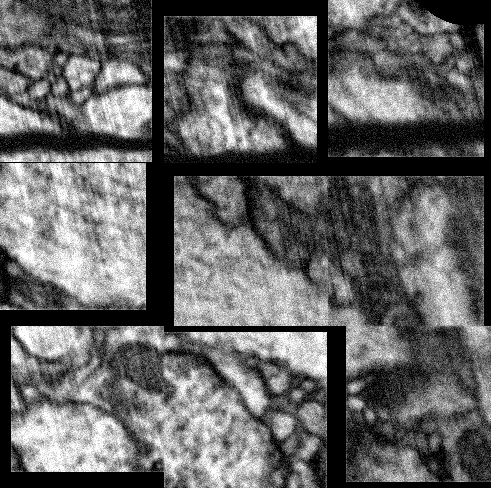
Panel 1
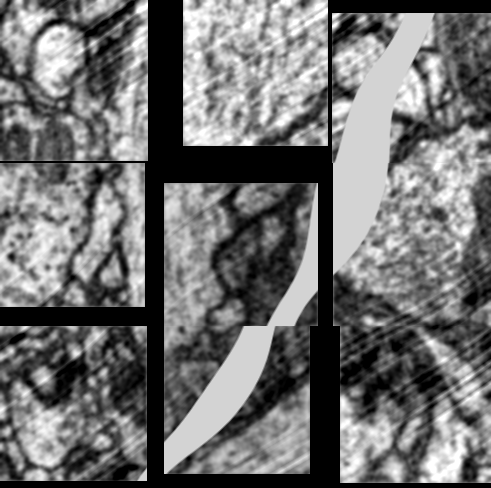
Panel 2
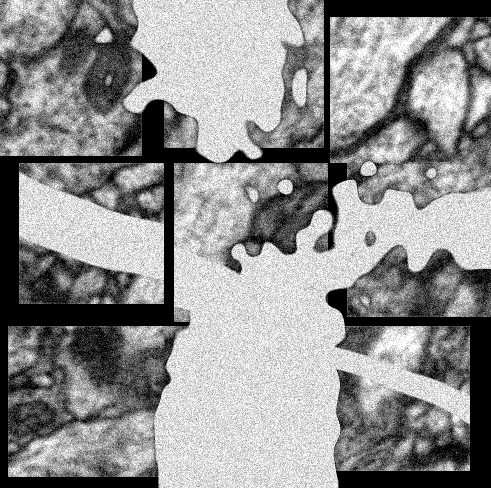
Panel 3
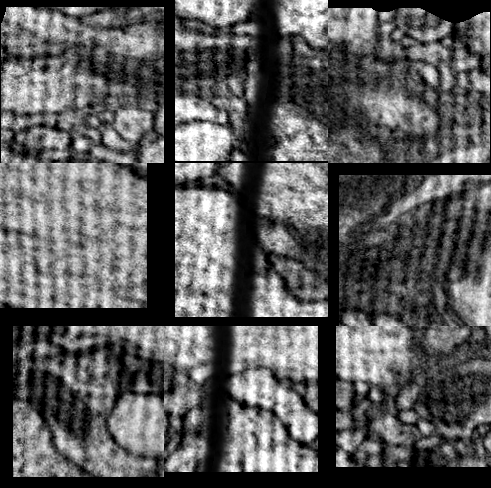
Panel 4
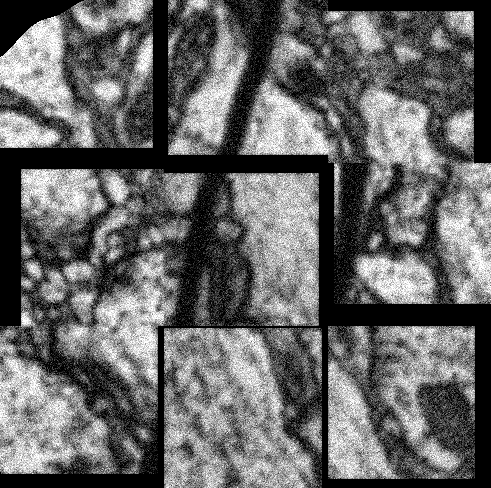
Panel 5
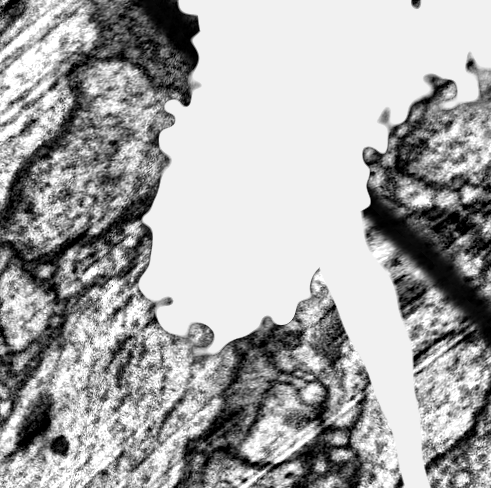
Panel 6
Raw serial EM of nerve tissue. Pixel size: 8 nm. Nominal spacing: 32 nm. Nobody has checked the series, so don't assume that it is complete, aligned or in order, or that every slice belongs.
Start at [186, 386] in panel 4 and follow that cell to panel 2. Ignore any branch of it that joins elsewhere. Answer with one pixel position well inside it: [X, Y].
[91, 92]

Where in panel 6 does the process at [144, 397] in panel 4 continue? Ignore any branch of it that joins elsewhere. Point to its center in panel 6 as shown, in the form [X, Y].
[287, 429]

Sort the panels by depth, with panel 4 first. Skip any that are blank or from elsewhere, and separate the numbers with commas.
4, 2, 3, 1, 5, 6

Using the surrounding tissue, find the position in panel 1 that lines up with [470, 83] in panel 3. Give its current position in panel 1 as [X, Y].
[108, 86]

